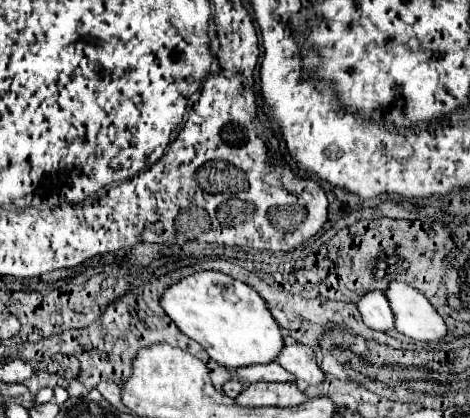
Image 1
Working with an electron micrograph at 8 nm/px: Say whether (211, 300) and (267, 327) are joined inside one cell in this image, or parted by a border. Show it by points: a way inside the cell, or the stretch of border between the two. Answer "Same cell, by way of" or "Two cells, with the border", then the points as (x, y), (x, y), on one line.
Same cell, by way of (239, 321)

